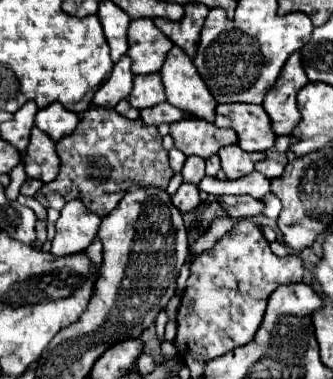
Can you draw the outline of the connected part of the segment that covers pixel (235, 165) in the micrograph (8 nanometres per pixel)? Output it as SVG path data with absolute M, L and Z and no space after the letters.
M237 144L221 148L219 158L221 158L221 168L229 180L237 180L237 178L253 172L251 154L245 154Z

